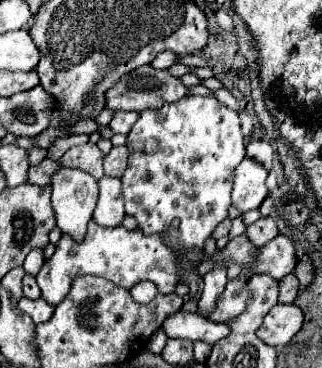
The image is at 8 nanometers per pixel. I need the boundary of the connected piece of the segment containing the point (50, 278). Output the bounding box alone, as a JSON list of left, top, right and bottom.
[36,220,188,306]

